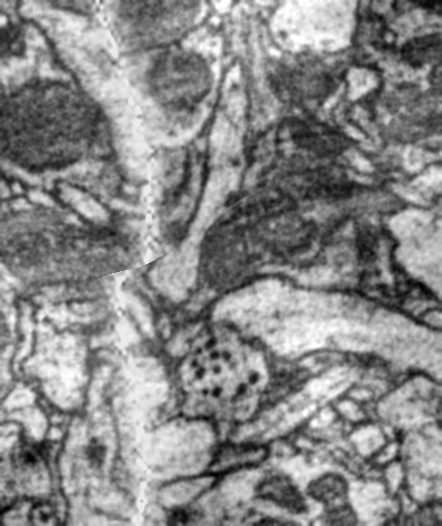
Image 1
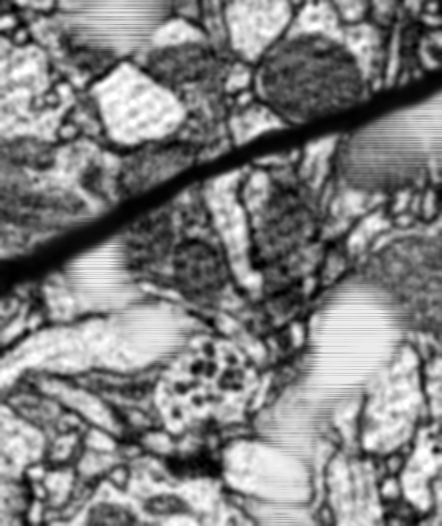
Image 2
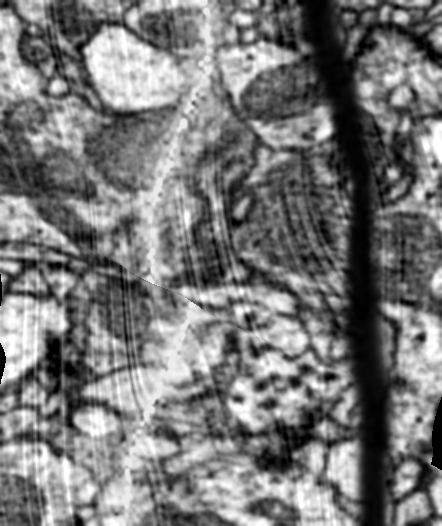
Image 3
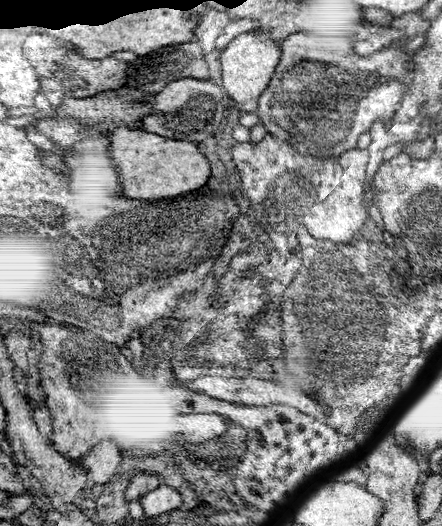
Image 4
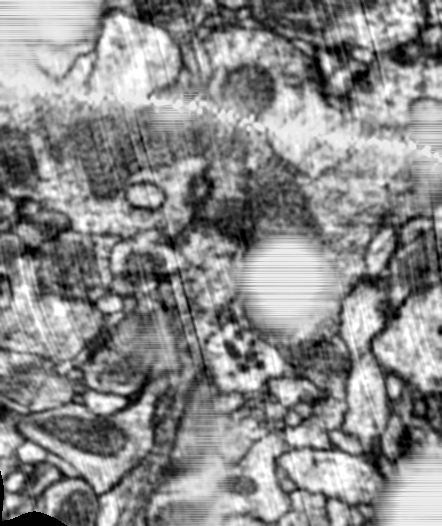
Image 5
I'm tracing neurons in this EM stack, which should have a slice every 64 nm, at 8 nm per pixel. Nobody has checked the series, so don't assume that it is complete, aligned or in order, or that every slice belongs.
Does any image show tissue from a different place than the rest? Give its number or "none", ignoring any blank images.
none

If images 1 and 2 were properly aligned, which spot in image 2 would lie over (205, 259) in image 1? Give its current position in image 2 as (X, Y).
(224, 273)

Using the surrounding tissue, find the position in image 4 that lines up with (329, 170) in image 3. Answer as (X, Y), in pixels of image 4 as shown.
(367, 268)

